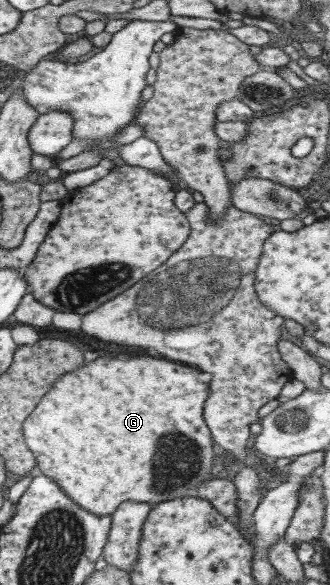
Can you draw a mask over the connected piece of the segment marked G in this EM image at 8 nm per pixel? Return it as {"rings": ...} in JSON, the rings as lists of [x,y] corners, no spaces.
{"rings":[[[154,356],[96,358],[96,360],[80,366],[80,370],[72,370],[50,385],[32,410],[32,414],[23,422],[24,442],[34,455],[38,470],[44,476],[50,477],[72,502],[92,514],[111,515],[116,507],[124,501],[159,503],[182,496],[191,496],[191,492],[201,484],[202,480],[211,478],[210,464],[215,456],[212,452],[213,438],[202,418],[202,407],[209,395],[209,382],[201,382],[198,380],[198,376],[200,376],[199,370],[164,360],[164,358],[154,358]]]}

